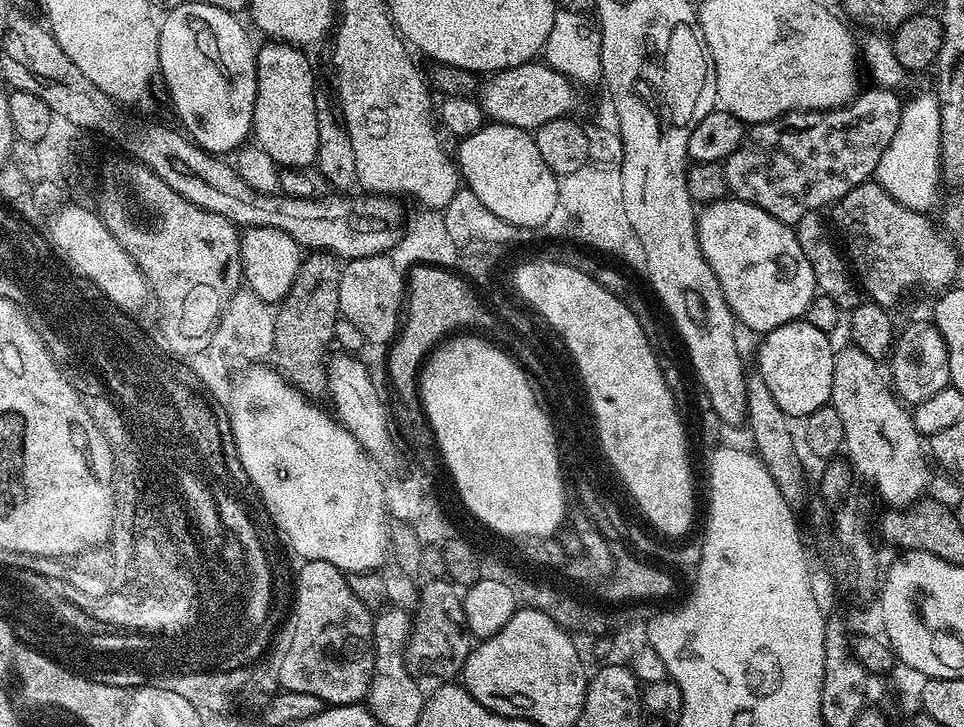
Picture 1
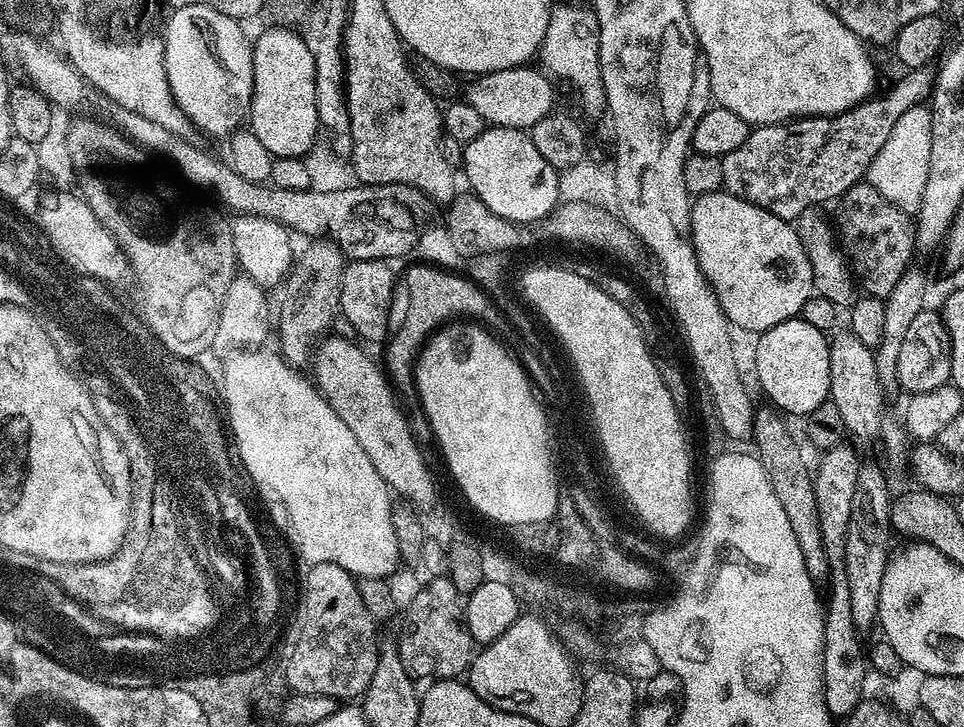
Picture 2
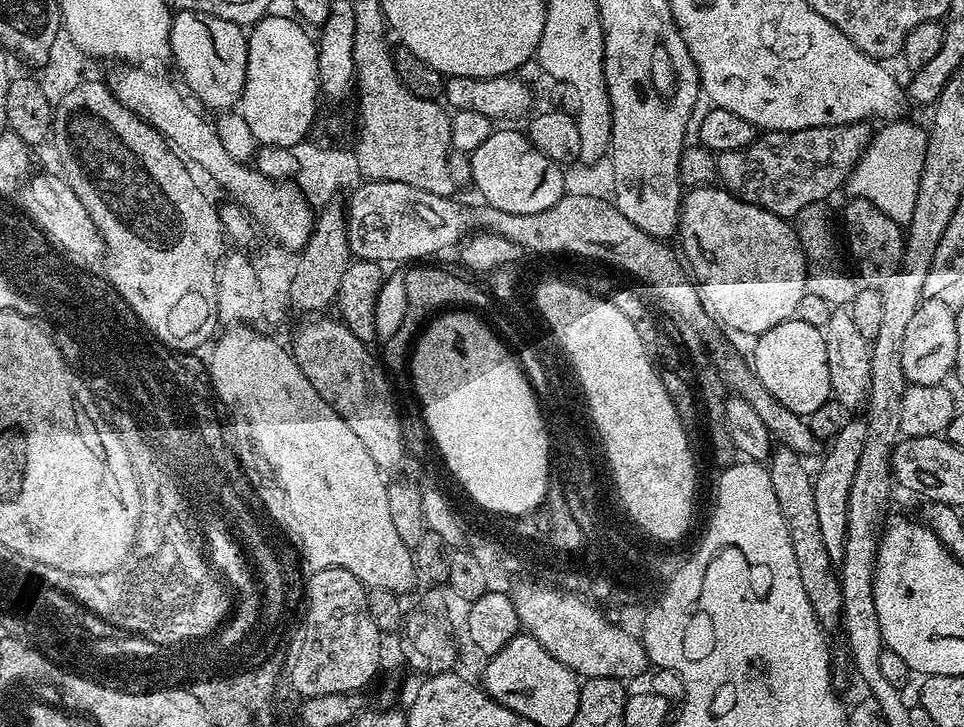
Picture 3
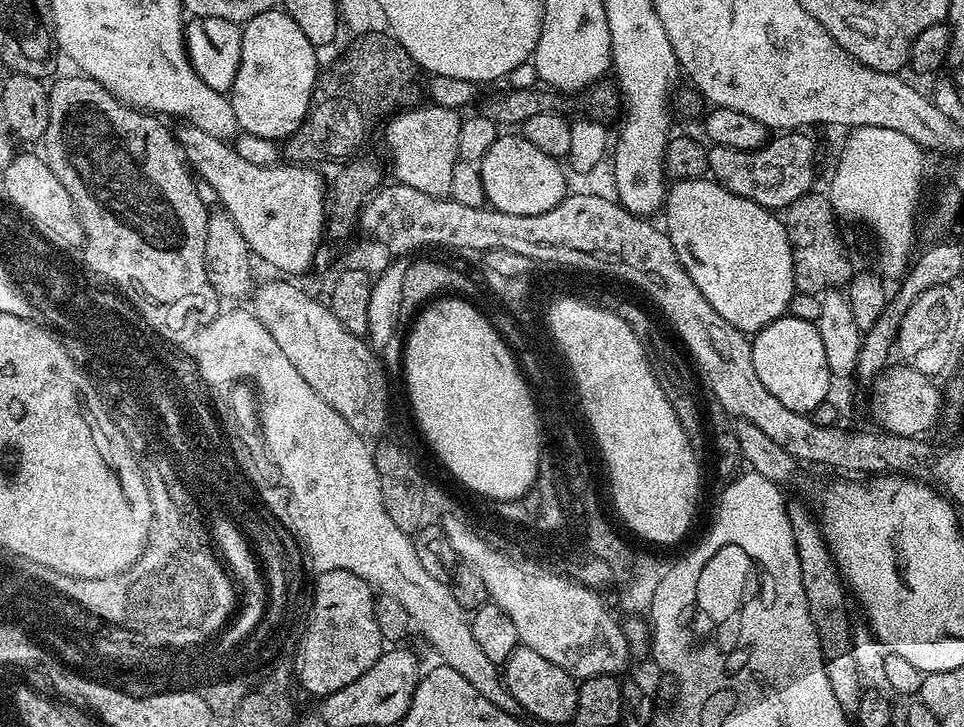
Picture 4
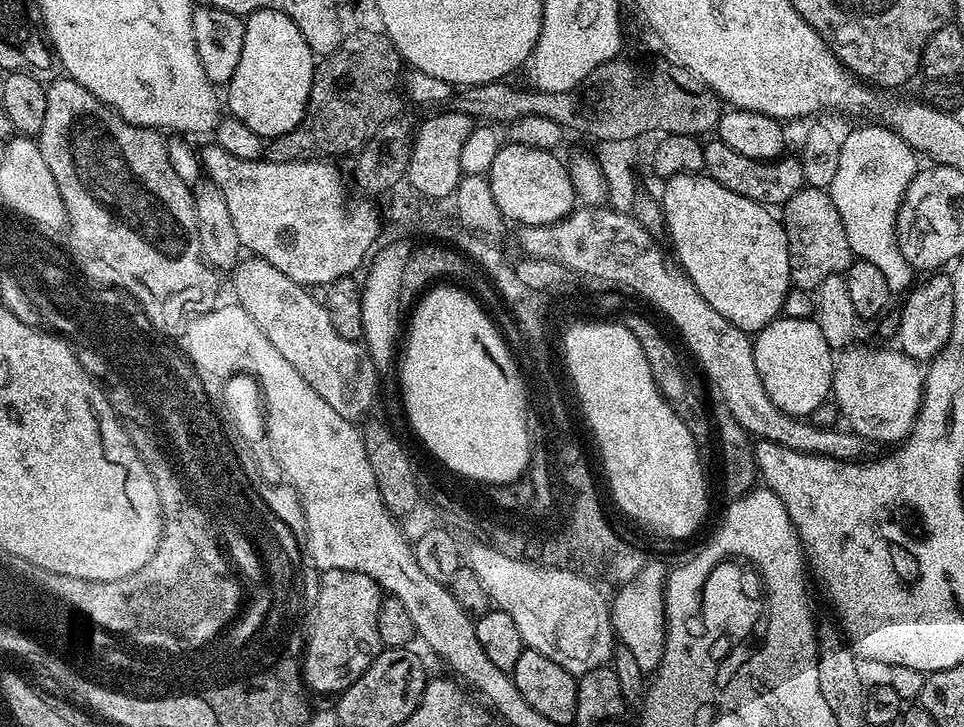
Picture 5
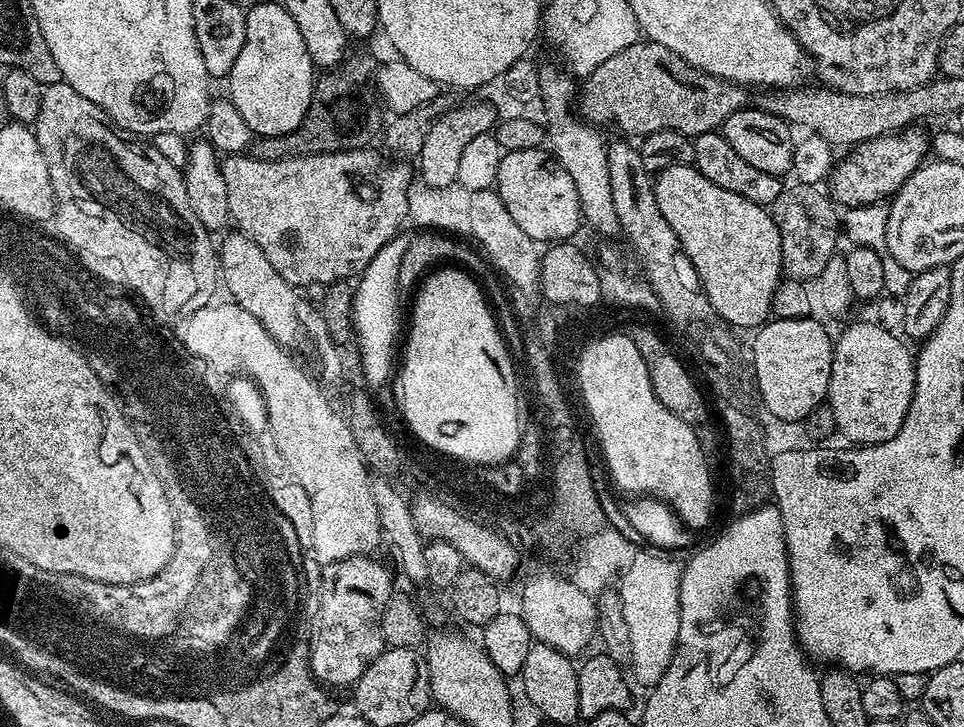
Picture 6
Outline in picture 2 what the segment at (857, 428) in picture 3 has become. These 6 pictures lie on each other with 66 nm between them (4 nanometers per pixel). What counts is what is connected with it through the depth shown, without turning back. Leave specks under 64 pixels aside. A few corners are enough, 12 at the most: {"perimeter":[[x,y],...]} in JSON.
{"perimeter":[[827,449],[813,484],[828,566],[826,604],[850,604],[845,542],[862,467]]}

